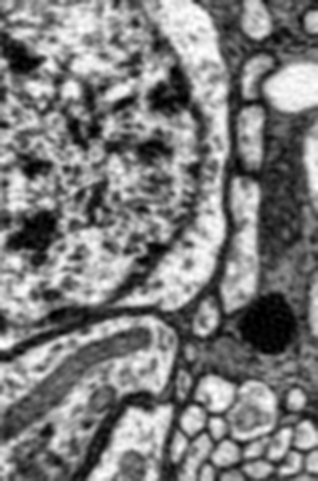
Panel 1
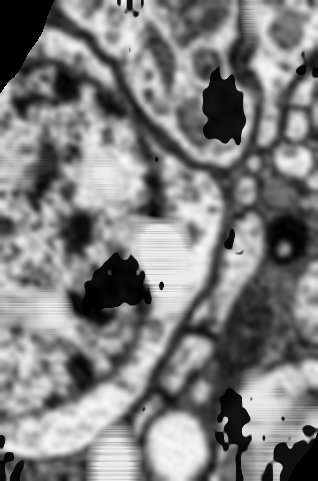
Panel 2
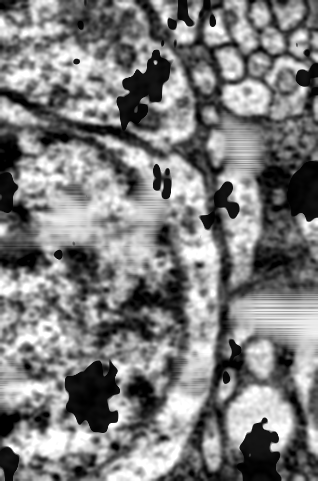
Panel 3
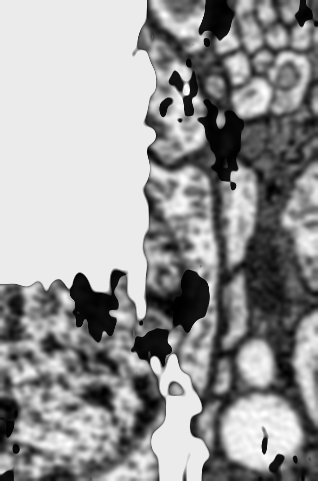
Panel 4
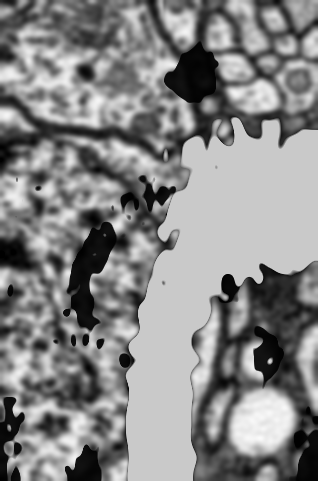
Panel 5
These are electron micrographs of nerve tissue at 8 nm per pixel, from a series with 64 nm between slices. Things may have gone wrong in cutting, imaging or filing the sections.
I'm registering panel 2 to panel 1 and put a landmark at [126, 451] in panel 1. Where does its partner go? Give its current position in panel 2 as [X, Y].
[267, 37]

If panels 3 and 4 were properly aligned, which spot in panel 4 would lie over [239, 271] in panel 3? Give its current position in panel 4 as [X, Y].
[235, 271]

